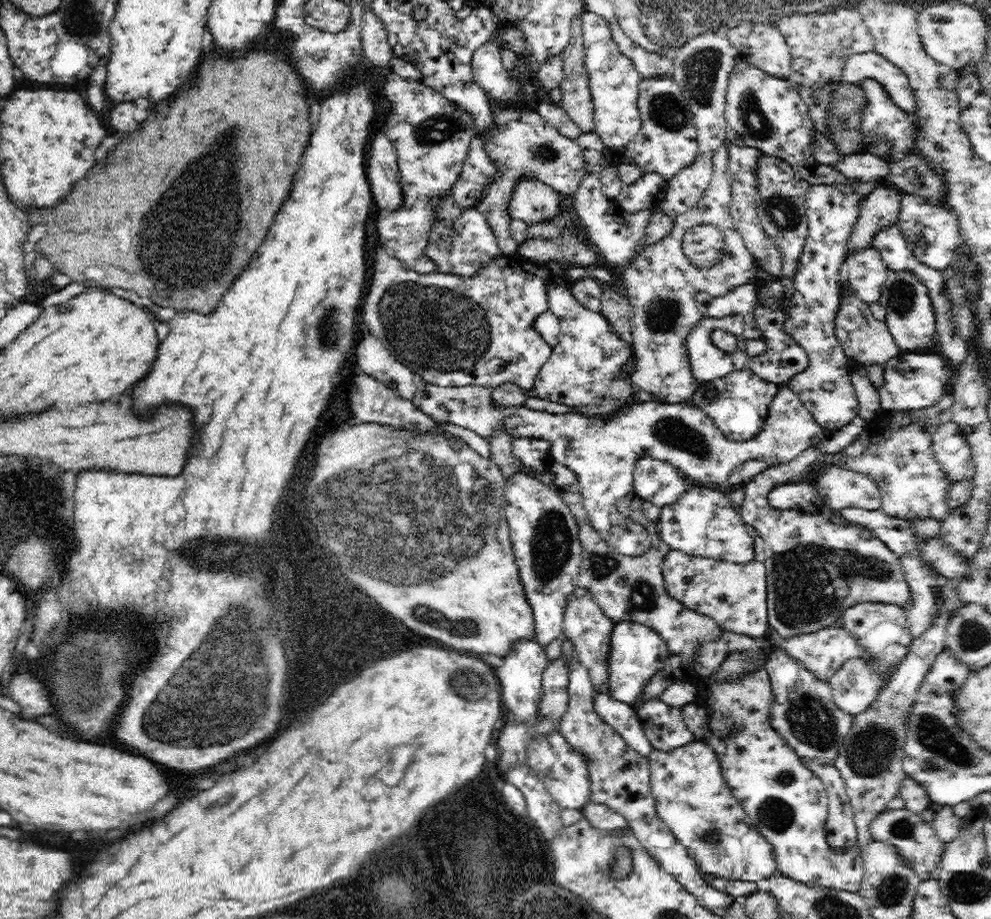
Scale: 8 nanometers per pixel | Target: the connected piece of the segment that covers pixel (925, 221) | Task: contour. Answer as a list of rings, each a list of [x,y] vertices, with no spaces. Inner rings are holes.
[[[905,193],[900,202],[897,225],[914,257],[925,266],[942,271],[957,260],[962,239],[957,216],[951,209],[929,204],[925,198]]]

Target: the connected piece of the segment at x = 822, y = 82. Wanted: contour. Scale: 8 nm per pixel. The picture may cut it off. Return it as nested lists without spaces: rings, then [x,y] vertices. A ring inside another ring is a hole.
[[[840,6],[823,13],[784,15],[775,22],[780,33],[785,37],[792,53],[792,70],[788,79],[798,89],[800,96],[808,105],[809,115],[813,120],[816,138],[813,140],[813,157],[818,163],[833,165],[844,153],[825,136],[825,123],[831,110],[831,94],[841,80],[847,56],[874,51],[875,39],[860,11],[851,6]]]

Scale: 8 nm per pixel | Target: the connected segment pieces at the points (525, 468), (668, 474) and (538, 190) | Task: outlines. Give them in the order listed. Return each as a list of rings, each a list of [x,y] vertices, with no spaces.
[[[514,438],[512,452],[522,464],[522,472],[534,478],[538,472],[550,471],[550,466],[554,462],[548,441],[540,438]]]
[[[640,458],[631,471],[634,494],[660,508],[676,502],[689,489],[684,475],[669,462]]]
[[[522,178],[512,190],[508,213],[526,224],[540,224],[556,218],[570,200],[572,196],[556,192],[537,178]]]

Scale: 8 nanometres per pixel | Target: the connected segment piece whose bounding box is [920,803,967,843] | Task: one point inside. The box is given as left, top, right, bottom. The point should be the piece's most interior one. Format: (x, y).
(947, 826)

